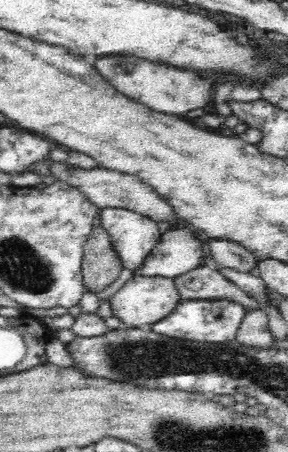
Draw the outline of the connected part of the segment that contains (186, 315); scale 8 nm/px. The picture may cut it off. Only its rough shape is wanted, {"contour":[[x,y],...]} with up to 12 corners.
{"contour":[[226,298],[180,300],[152,329],[224,344],[247,312]]}

